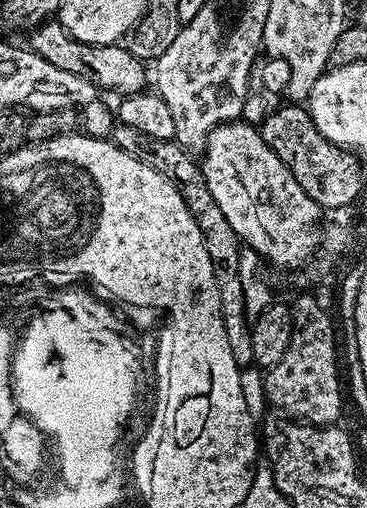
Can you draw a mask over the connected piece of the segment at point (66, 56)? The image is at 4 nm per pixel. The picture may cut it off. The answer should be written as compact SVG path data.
M54 19L35 27L29 37L28 47L32 52L41 55L48 63L53 63L54 67L80 75L99 90L106 89L119 96L128 96L143 92L147 88L145 62L129 52L127 46L78 41L68 36L63 26Z

